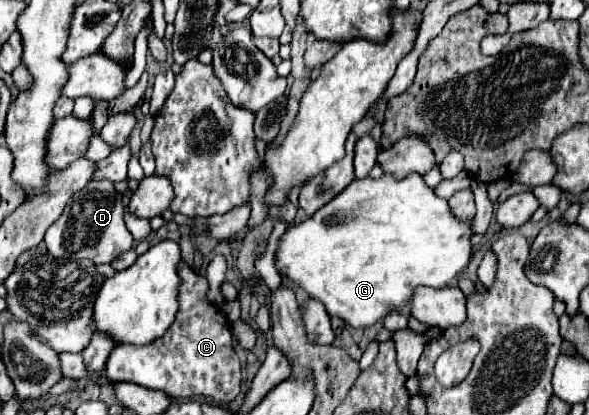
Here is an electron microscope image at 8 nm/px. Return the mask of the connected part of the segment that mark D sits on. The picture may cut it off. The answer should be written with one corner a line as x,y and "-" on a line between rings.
91,181
85,189
69,199
61,217
47,229
45,243
53,257
59,259
77,259
77,261
93,261
93,263
111,263
117,255
129,251
133,247
133,237
123,221
123,201
121,193
113,189
113,183

